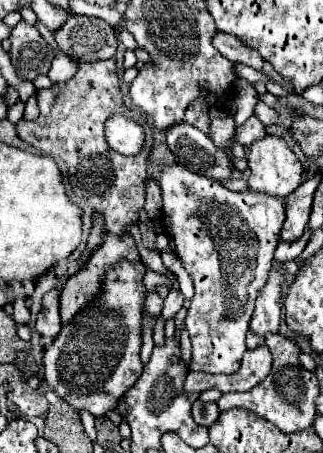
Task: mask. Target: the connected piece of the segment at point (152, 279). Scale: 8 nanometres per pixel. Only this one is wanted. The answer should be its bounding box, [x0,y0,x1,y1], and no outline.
[144,267,168,291]

